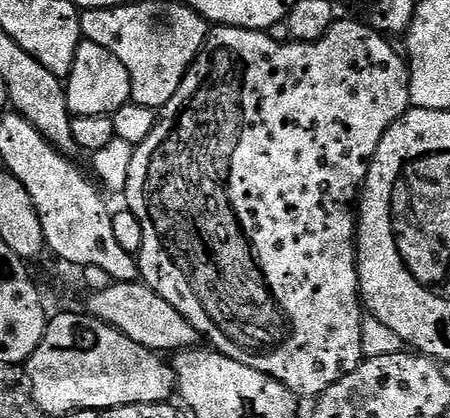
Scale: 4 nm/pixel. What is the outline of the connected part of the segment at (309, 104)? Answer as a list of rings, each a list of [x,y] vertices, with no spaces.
[[[344,18],[337,19],[332,29],[321,40],[315,40],[309,44],[274,42],[274,38],[270,38],[267,31],[254,28],[213,27],[209,31],[202,50],[196,55],[196,61],[188,67],[188,73],[182,78],[174,98],[170,98],[170,102],[159,109],[154,130],[150,130],[150,138],[146,138],[146,142],[135,145],[133,161],[130,162],[129,180],[126,182],[123,195],[126,199],[128,198],[128,204],[126,204],[127,211],[134,213],[138,218],[138,222],[142,222],[142,250],[138,253],[139,279],[147,284],[148,287],[153,288],[159,296],[166,298],[166,302],[170,302],[170,306],[174,306],[174,310],[178,310],[178,314],[185,316],[196,327],[196,331],[200,333],[201,337],[215,351],[234,358],[234,362],[242,362],[242,366],[250,366],[254,370],[258,370],[262,374],[282,382],[282,386],[289,388],[298,398],[304,398],[304,396],[319,398],[327,388],[334,386],[334,382],[338,382],[346,374],[353,372],[361,360],[365,359],[363,352],[363,326],[361,324],[360,275],[356,272],[356,221],[358,219],[356,207],[358,197],[364,187],[364,179],[368,173],[368,163],[374,158],[374,154],[378,150],[378,142],[382,142],[386,130],[395,120],[402,118],[410,107],[408,66],[405,57],[401,53],[399,56],[392,49],[392,44],[388,40],[391,39],[387,35],[377,32],[375,28],[367,23],[361,22],[359,24],[356,20],[344,20]]]

